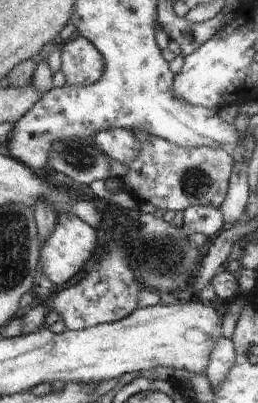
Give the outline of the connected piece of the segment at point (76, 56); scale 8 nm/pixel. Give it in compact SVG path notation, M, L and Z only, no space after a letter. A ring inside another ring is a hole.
M76 35L59 46L61 71L70 86L87 86L97 82L104 69L100 52L84 36Z

